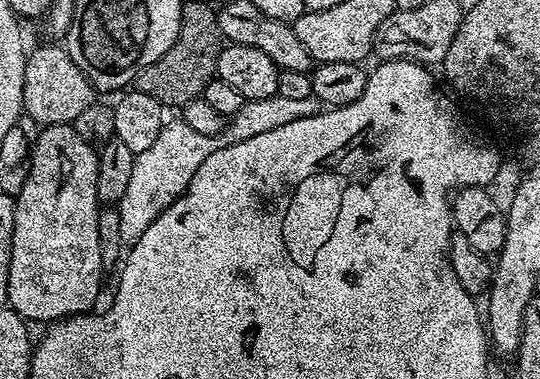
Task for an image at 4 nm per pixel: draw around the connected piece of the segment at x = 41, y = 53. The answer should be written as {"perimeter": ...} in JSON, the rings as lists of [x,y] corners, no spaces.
{"perimeter":[[[39,46],[27,54],[25,84],[23,85],[23,108],[40,127],[61,126],[74,123],[75,118],[93,101],[93,87],[85,72],[73,64],[66,49],[59,46]]]}

